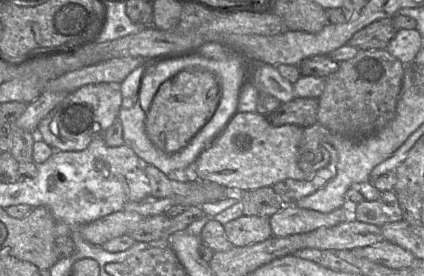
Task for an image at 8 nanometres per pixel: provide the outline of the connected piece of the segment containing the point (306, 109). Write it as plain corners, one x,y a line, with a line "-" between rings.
294,98
265,115
270,124
282,126
294,124
302,128
318,123
319,100
317,98

